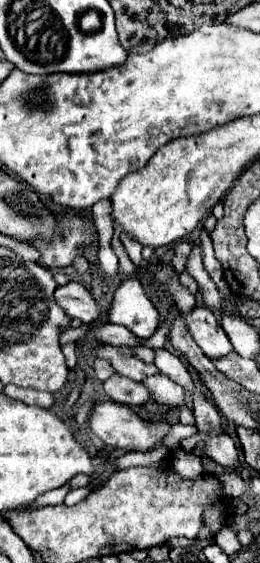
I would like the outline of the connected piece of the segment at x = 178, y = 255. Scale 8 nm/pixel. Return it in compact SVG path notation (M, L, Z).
M182 241L182 243L176 243L174 245L174 253L172 253L172 267L176 273L182 273L184 271L184 265L186 265L186 259L188 259L188 253L192 249L192 243L190 241Z

